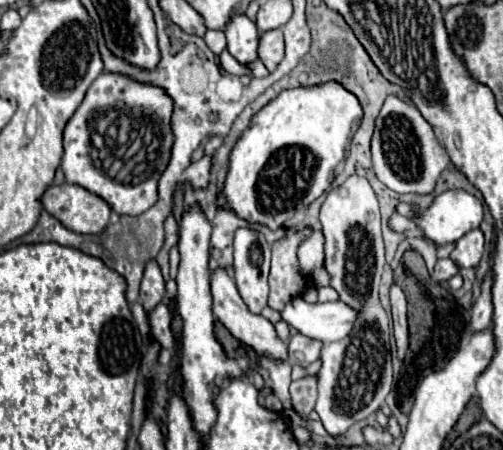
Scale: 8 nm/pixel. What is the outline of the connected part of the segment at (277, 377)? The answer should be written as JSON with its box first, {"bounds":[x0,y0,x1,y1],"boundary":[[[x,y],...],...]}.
{"bounds":[260,359,290,409],"boundary":[[[260,359],[260,365],[264,369],[270,371],[270,379],[272,379],[272,389],[274,393],[278,395],[278,399],[282,401],[284,409],[290,409],[290,393],[288,393],[288,387],[290,387],[290,365],[288,363],[276,363],[276,361],[270,361],[270,359]]]}

